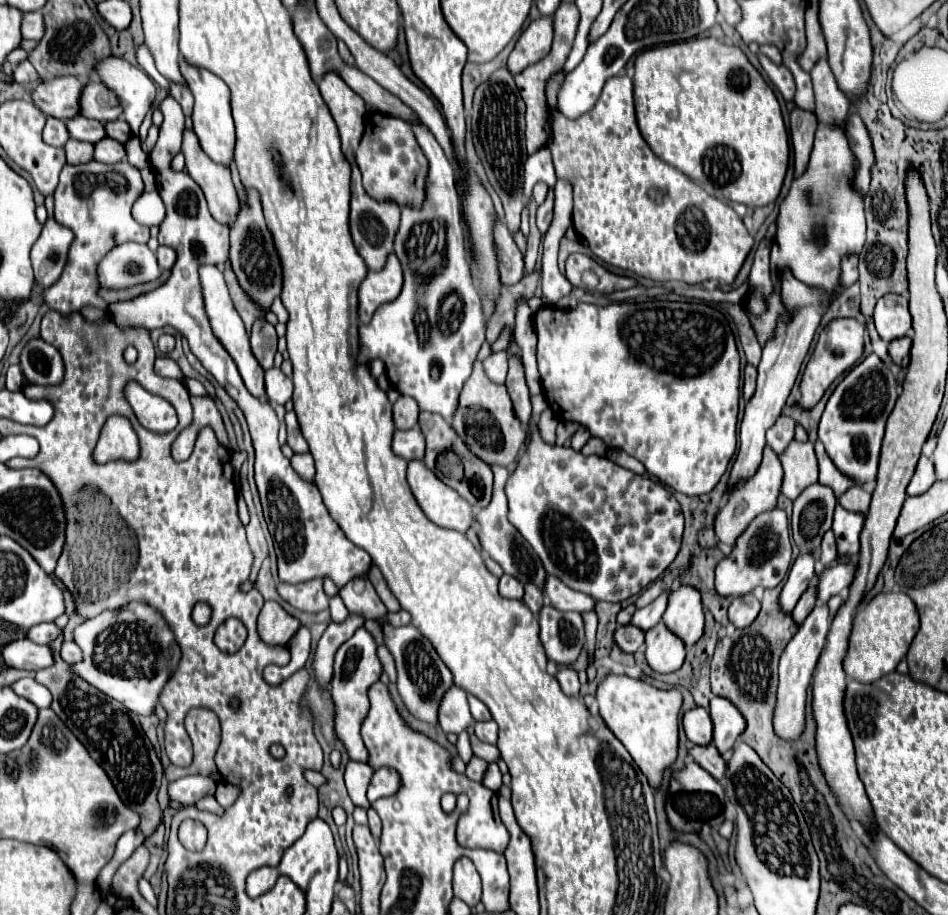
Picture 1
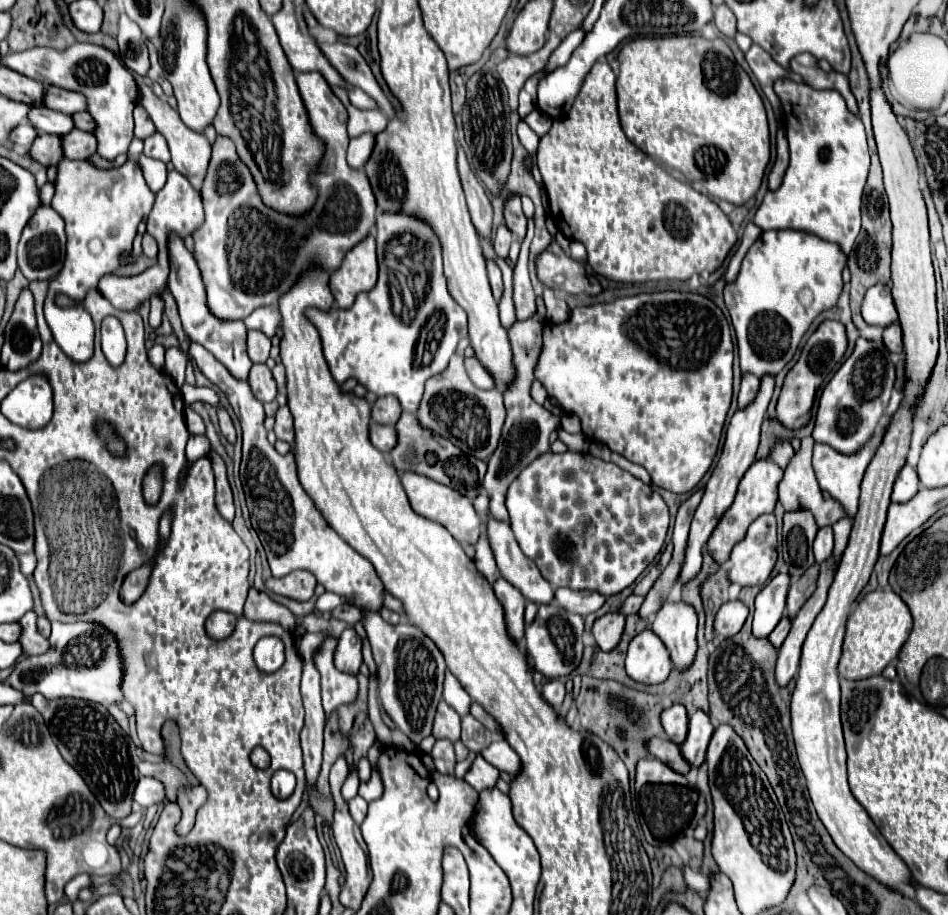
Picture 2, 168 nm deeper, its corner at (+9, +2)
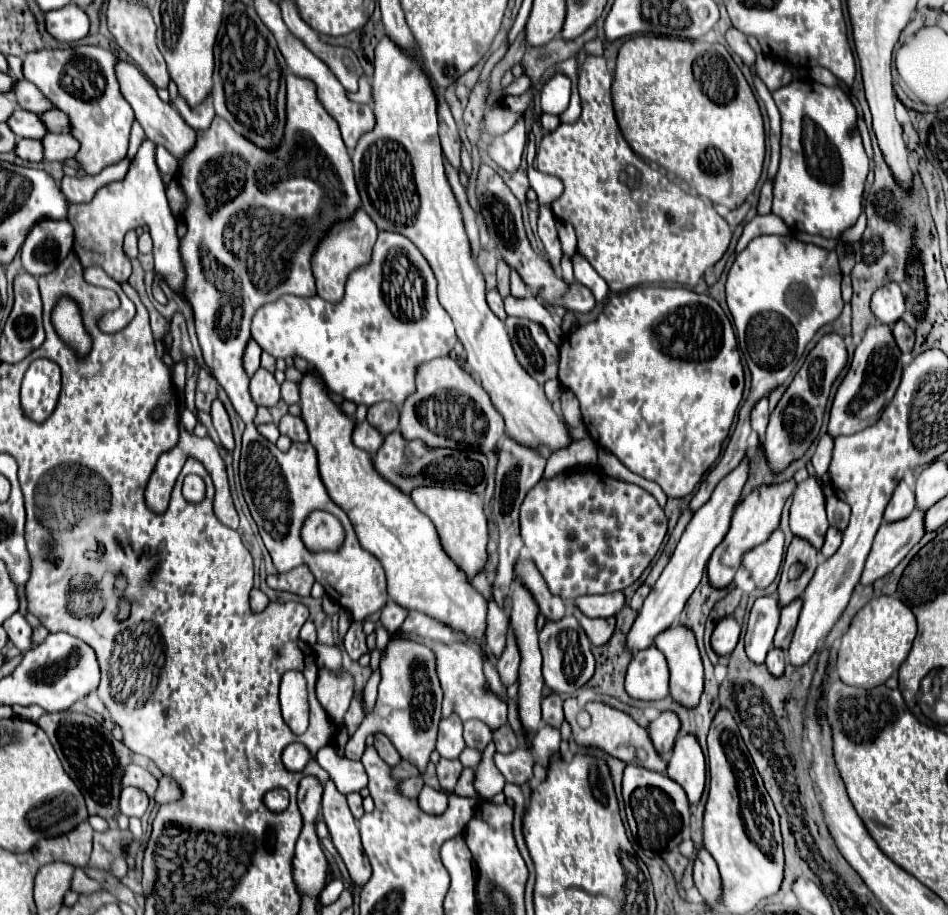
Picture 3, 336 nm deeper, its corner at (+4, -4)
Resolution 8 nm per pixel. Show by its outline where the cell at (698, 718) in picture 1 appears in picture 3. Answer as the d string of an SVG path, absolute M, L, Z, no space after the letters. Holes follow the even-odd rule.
M663 711L655 721L651 721L649 735L651 735L651 741L653 741L655 749L659 749L663 759L669 761L671 759L671 749L675 747L675 741L677 741L677 735L679 735L677 713Z

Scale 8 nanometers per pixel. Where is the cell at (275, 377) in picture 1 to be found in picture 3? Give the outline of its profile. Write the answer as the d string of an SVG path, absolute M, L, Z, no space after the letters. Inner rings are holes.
M257 369L257 373L251 377L251 397L257 405L261 407L273 407L277 405L277 401L281 399L279 395L279 383L275 381L273 373L269 373L267 369Z

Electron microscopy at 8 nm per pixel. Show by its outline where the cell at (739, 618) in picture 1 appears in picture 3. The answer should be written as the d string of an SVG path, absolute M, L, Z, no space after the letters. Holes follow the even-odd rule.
M733 615L725 617L723 621L717 623L717 627L713 631L713 637L711 637L713 651L717 655L729 655L735 649L739 635L741 635L741 623L737 623L737 619Z

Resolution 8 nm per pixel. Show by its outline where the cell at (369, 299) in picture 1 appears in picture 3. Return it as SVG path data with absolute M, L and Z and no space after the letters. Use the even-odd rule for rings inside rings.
M359 209L359 213L355 213L355 217L351 221L347 221L343 225L335 225L331 229L331 233L321 241L321 245L313 257L313 273L317 279L319 297L323 297L325 301L331 301L331 303L339 303L343 299L349 273L367 265L367 261L371 261L377 233L379 231L377 231L375 223L371 221L371 217L367 217L367 213L363 209Z

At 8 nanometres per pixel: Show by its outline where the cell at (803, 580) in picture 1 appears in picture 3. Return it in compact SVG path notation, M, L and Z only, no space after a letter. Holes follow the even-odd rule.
M775 595L759 597L753 603L745 633L745 651L753 663L763 663L773 647L775 629L779 627L779 613L781 607Z

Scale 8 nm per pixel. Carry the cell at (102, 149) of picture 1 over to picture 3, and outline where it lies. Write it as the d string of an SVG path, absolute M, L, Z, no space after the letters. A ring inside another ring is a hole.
M47 133L41 143L45 149L45 159L59 163L75 157L81 147L73 135L57 135L57 133Z

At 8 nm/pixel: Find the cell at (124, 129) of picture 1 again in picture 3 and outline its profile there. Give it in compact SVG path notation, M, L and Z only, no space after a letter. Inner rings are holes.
M51 109L49 113L43 113L41 119L45 121L45 125L51 133L71 133L69 117L65 113L61 113L59 109Z

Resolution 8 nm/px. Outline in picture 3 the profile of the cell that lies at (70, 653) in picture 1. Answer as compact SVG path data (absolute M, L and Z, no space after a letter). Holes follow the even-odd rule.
M15 613L11 615L5 623L3 623L9 639L15 643L15 647L21 651L21 653L27 653L29 649L35 647L31 635L33 635L33 629L31 625L27 623L27 619L21 615L21 613Z

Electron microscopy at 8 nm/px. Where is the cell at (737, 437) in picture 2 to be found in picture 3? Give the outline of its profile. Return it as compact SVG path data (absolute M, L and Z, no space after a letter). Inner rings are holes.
M745 455L741 459L739 467L735 467L731 473L727 473L719 481L711 499L699 511L695 511L695 517L691 517L685 533L681 535L681 541L679 541L675 553L671 555L671 561L667 563L661 577L653 585L649 597L645 599L645 603L643 603L643 607L641 607L641 611L639 611L631 631L627 635L627 647L629 649L649 647L655 635L659 635L661 631L665 631L667 627L677 623L685 603L689 601L689 597L697 589L697 585L701 583L701 577L705 573L705 567L707 567L707 561L709 561L713 549L723 541L723 537L729 531L731 517L733 517L733 511L739 503L739 497L741 497L741 491L747 483L747 477L749 477L749 457Z

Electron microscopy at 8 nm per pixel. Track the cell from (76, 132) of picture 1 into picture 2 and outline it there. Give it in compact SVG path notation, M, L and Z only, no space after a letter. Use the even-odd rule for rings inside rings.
M30 105L28 121L38 133L52 133L52 135L64 135L66 131L72 131L74 125L70 123L70 115L62 115L58 111L50 111L44 105Z

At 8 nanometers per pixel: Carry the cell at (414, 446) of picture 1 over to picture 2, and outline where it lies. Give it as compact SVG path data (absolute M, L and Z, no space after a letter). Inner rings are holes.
M370 423L370 441L380 453L388 453L394 447L394 427L382 427L380 423Z

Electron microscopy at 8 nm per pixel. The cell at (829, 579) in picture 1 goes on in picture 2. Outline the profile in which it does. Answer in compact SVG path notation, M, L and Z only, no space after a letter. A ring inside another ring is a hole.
M818 565L810 567L810 571L806 571L806 575L802 575L796 583L792 581L788 597L786 597L786 615L788 615L788 619L794 619L794 615L800 611L802 603L806 603L806 599L814 593L816 579L818 579Z

